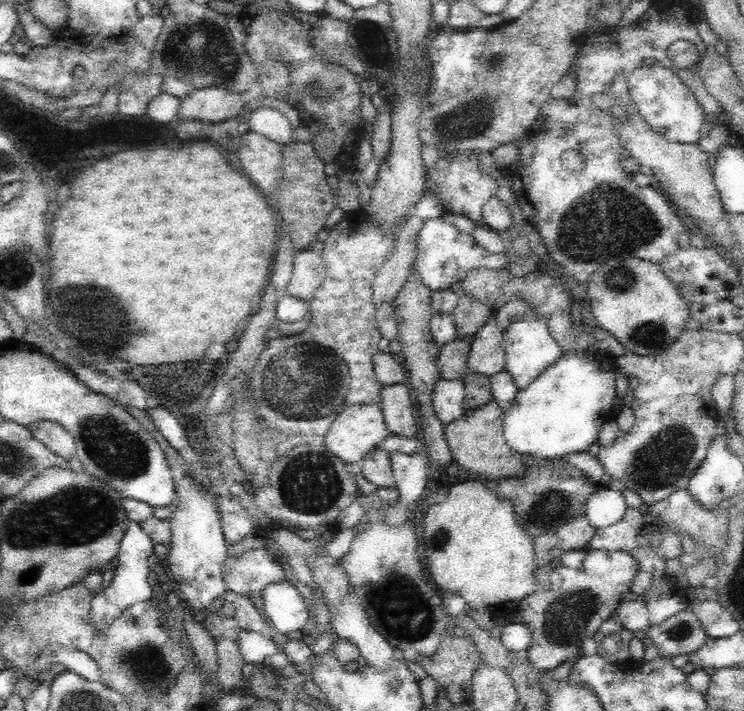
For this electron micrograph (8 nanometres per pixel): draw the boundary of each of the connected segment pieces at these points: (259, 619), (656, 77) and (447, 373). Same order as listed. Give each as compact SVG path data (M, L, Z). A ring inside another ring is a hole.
M228 589L224 592L223 597L226 601L236 605L236 614L233 617L238 621L238 625L242 627L242 630L259 632L272 639L276 630L272 624L266 622L266 617L256 609L256 605L250 597L230 592Z
M642 65L628 73L625 80L634 109L656 133L676 143L692 144L701 139L700 126L708 118L688 85L683 83L675 70L660 65Z
M456 337L452 342L440 347L436 367L442 379L458 380L469 373L468 354L470 352L470 339Z

